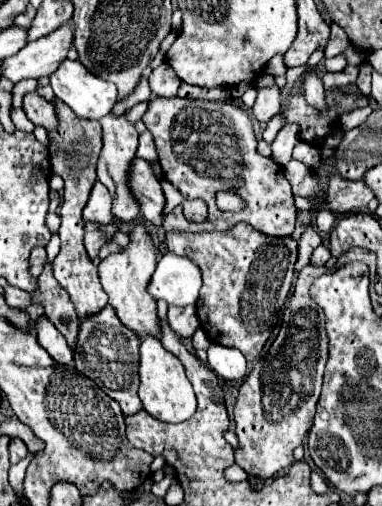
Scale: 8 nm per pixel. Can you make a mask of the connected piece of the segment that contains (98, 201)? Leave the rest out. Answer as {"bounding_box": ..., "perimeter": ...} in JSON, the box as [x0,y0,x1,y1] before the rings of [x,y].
{"bounding_box":[87,181,115,225],"perimeter":[[[99,181],[93,185],[91,197],[87,201],[87,221],[99,223],[99,225],[109,225],[115,221],[115,217],[111,215],[109,191]]]}

